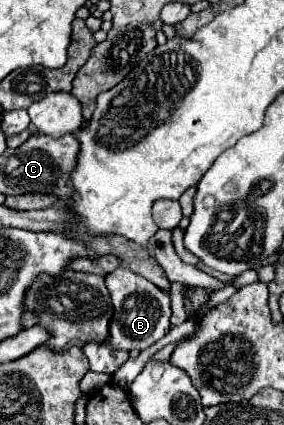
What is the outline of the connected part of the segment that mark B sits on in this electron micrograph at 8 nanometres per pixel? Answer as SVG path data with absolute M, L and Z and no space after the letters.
M115 269L105 277L107 289L111 293L113 301L113 319L111 319L111 341L109 345L113 349L125 349L125 351L143 351L151 347L155 341L159 341L167 331L169 331L169 317L171 317L171 307L169 307L169 295L149 283L147 279L133 275L127 269Z

